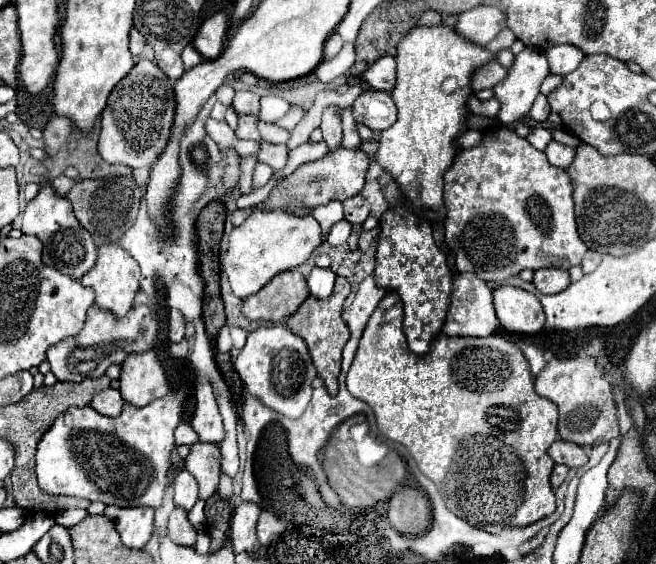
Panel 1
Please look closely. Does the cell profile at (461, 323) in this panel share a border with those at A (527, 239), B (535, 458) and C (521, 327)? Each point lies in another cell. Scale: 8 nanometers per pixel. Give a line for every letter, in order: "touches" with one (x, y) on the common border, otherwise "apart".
A: touches (475, 274)
B: touches (468, 336)
C: touches (494, 309)

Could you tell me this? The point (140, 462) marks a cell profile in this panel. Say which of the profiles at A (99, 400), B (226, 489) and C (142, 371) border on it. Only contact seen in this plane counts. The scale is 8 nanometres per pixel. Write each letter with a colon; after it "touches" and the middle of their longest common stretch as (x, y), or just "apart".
A: touches (106, 414)
B: apart
C: touches (147, 403)

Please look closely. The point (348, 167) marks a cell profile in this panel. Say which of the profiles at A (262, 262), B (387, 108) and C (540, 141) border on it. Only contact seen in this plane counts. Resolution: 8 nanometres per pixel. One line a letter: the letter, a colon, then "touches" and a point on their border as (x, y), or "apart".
A: touches (271, 209)
B: apart
C: apart

